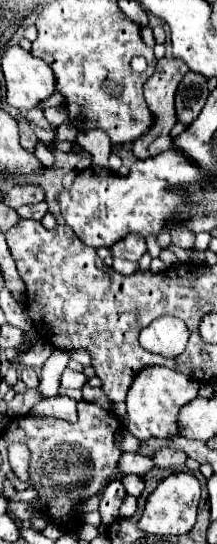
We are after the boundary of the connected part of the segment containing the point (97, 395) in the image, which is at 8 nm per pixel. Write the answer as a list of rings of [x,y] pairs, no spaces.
[[[86,383],[82,388],[82,394],[85,401],[95,403],[106,410],[110,409],[110,401],[101,388],[96,389]]]

